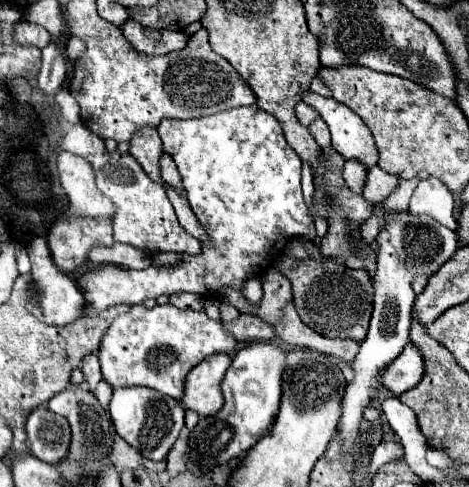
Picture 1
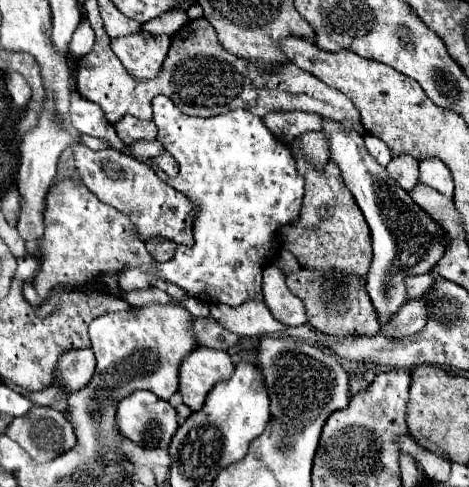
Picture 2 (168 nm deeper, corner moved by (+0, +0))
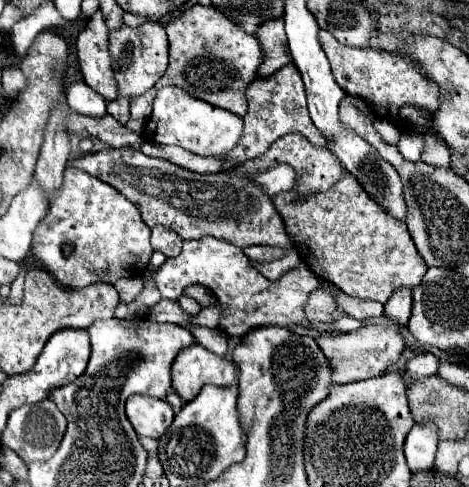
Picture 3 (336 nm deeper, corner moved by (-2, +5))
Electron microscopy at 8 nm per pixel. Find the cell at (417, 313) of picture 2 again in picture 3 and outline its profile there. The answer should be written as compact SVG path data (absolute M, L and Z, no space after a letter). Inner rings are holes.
M397 320L383 322L383 324L367 324L357 332L337 334L337 336L321 336L317 338L323 354L329 358L333 366L333 382L335 384L349 384L367 378L381 376L391 364L397 362L405 348L405 338L401 334L401 324Z

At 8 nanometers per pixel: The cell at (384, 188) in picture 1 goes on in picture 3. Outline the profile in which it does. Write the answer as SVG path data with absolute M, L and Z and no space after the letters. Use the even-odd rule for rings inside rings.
M405 132L397 144L401 156L405 156L405 160L411 160L411 162L417 162L421 158L421 152L423 152L423 134L417 134L417 132Z

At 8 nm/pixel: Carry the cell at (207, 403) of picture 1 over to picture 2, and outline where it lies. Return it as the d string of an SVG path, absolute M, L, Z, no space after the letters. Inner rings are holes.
M197 347L191 351L179 367L179 393L183 403L195 411L205 403L207 393L219 381L233 375L233 363L227 351Z

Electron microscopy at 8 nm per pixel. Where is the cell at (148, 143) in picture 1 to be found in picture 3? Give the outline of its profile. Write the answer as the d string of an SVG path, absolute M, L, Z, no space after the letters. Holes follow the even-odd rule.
M143 24L139 28L123 26L119 30L109 32L109 52L113 58L115 78L119 84L119 100L113 100L107 104L107 112L119 122L127 124L129 120L129 98L139 96L145 90L153 88L155 82L165 74L167 70L167 34L163 26L157 24Z

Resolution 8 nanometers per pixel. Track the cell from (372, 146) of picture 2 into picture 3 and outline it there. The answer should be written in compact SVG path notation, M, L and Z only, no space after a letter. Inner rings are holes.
M375 118L375 130L377 130L379 136L383 138L383 142L387 144L397 144L397 142L399 142L401 132L399 132L395 126L391 126L391 122L385 122L385 120Z

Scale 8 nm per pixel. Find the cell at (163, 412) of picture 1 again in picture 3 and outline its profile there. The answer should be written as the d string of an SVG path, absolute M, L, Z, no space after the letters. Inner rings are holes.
M133 394L127 400L125 412L137 436L161 438L163 432L167 432L167 428L173 422L173 408L167 400L159 400L143 394Z

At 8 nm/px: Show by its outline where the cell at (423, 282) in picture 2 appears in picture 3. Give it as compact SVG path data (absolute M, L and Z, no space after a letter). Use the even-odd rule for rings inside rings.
M399 288L393 292L393 296L385 304L385 314L389 318L395 318L403 326L407 324L411 316L411 306L413 306L413 290L411 288Z

